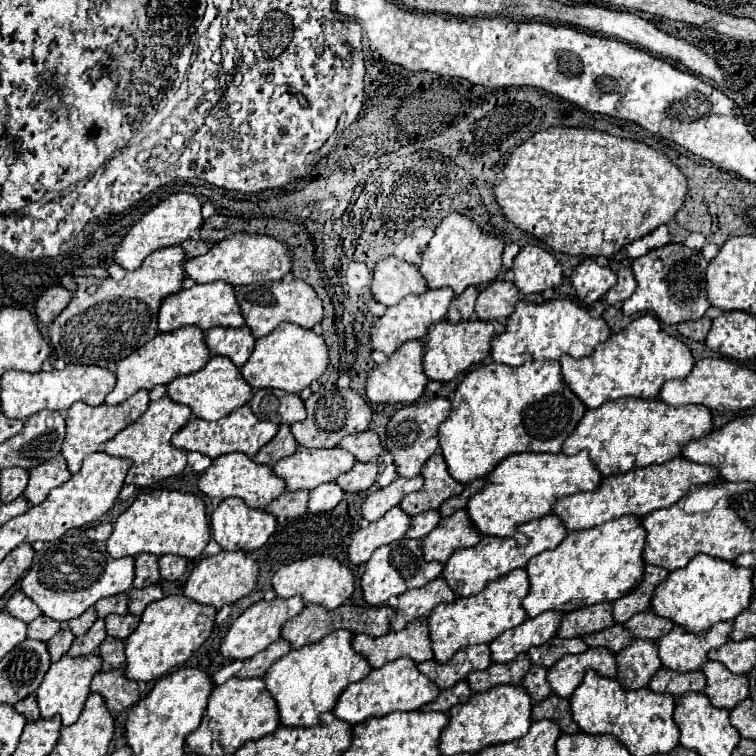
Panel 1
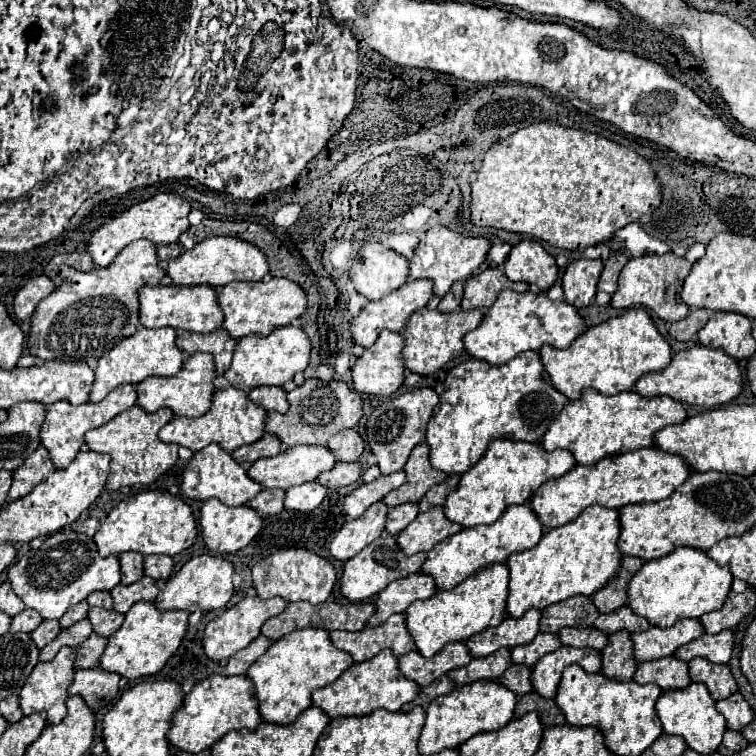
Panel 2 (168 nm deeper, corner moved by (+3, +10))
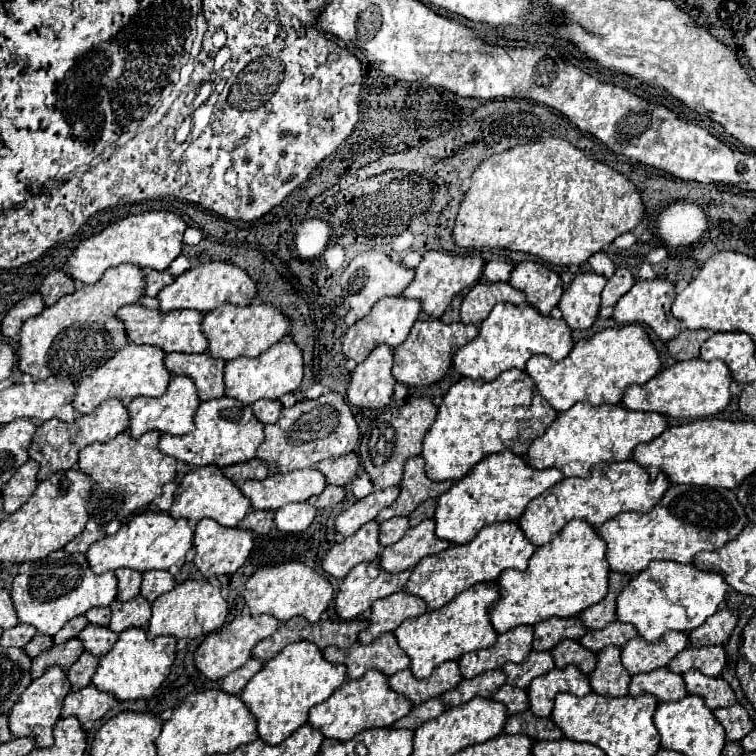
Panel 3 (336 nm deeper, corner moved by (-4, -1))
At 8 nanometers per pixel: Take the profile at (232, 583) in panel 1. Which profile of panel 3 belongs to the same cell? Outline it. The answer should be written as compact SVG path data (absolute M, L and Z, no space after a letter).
M185 581L175 585L173 591L161 595L151 603L151 619L147 627L149 639L159 635L173 635L175 639L195 639L201 635L209 635L223 627L227 617L227 601L221 597L221 589L213 587L209 581Z

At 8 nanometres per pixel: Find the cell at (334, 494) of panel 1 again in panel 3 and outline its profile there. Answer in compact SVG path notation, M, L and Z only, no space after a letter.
M289 503L275 511L275 527L283 533L305 531L311 525L315 513L317 507L311 503Z

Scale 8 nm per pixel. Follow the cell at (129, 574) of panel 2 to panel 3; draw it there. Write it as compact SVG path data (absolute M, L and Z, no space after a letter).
M117 569L117 601L129 601L139 595L141 589L141 573L133 569Z

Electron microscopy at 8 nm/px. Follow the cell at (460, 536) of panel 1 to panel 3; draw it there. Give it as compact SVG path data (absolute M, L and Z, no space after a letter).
M433 519L421 521L417 527L411 527L405 537L397 543L387 545L379 557L379 567L383 571L407 571L413 569L419 559L427 555L437 555L449 547L447 541L435 537Z

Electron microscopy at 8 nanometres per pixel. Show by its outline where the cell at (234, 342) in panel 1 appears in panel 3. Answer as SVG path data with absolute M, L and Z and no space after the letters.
M167 353L165 367L169 367L171 375L183 375L193 379L201 401L217 399L225 393L225 387L223 387L225 361L221 359L211 359L207 353L201 353L201 355Z

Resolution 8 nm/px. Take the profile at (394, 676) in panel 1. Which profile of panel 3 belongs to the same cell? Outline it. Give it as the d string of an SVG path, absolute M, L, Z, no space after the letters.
M367 671L365 677L357 681L345 681L327 701L321 705L315 705L309 711L307 723L317 727L327 739L337 739L337 741L349 741L363 729L373 729L373 727L391 727L395 721L407 715L411 711L411 701L399 693L395 693L387 685L387 677L381 671Z

